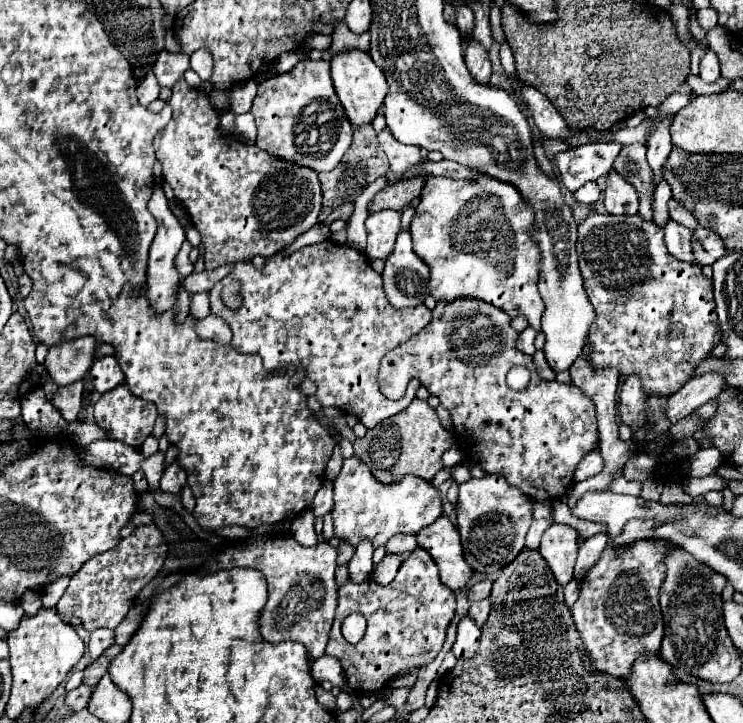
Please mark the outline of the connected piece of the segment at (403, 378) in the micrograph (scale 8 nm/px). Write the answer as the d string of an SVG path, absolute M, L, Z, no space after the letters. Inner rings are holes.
M459 299L459 303L437 303L437 307L433 309L433 319L431 319L431 323L429 323L423 331L419 331L417 335L413 335L407 343L399 345L397 349L389 351L389 353L383 357L381 369L379 369L379 387L381 387L381 393L383 393L385 397L389 397L389 399L399 399L399 397L403 397L403 391L405 391L409 379L411 379L411 377L417 377L417 379L421 381L421 385L425 385L431 395L439 397L441 405L451 413L453 427L455 427L455 435L457 435L457 437L455 437L455 443L467 453L467 457L469 457L471 463L479 465L485 473L499 473L499 475L503 475L503 477L507 479L507 483L513 485L513 487L517 487L519 491L523 491L523 495L527 495L527 497L533 499L533 501L545 503L545 501L553 501L553 499L557 499L557 497L563 497L563 495L571 489L571 485L575 483L575 469L577 469L577 465L581 463L581 459L583 459L585 455L589 455L591 451L597 451L599 435L597 435L595 403L591 403L589 395L585 395L585 393L583 393L579 387L575 387L573 383L559 383L559 381L545 381L545 379L541 379L539 373L535 371L535 365L531 363L531 357L525 355L525 353L521 353L521 351L515 347L515 341L517 341L517 335L519 335L519 333L511 329L509 321L511 321L511 317L509 317L505 311L499 311L497 307L491 307L491 305L487 305L487 303L475 303L475 299ZM513 365L523 365L523 367L527 367L527 369L531 371L531 381L529 381L529 385L527 385L523 391L513 391L513 389L509 389L509 385L505 383L505 375L507 375L507 371L509 371Z

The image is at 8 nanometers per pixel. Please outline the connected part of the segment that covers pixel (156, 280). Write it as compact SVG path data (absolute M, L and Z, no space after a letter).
M155 187L153 189L153 195L151 195L151 201L149 201L149 211L151 215L157 219L157 235L151 243L151 249L149 249L149 261L147 261L147 279L145 279L145 295L147 295L147 301L151 305L151 309L161 315L165 313L167 309L173 307L175 303L175 293L177 293L177 285L179 285L179 275L173 267L173 259L175 255L179 253L183 241L185 241L185 231L181 227L181 223L177 221L177 217L171 213L169 205L167 205L167 197L163 193L161 187Z

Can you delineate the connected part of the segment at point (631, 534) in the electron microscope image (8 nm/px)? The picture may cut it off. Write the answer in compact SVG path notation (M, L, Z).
M631 521L631 523L627 523L627 531L623 531L623 539L617 539L613 543L623 547L623 545L639 541L639 539L649 539L649 537L653 537L651 527L653 527L653 523L647 523L647 521Z

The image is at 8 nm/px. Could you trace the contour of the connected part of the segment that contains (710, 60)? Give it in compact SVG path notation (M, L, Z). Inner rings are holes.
M707 51L707 55L701 59L699 77L705 83L715 83L719 79L719 61L717 61L717 55L713 51Z

